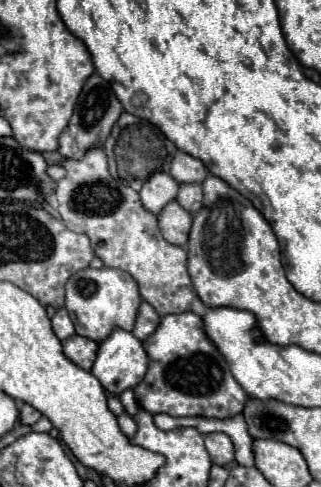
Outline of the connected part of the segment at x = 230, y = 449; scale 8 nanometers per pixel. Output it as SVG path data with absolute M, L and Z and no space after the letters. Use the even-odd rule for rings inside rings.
M210 433L204 437L206 439L206 451L212 457L214 465L230 465L234 463L234 445L226 433Z

